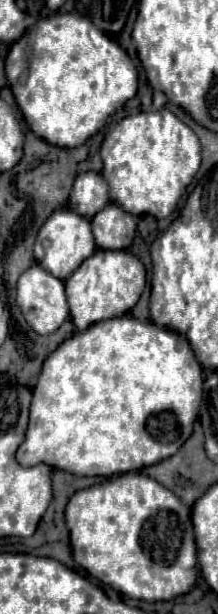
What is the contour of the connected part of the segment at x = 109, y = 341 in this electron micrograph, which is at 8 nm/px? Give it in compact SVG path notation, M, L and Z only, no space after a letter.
M132 316L110 318L92 324L84 332L76 332L44 360L44 368L34 386L30 424L16 452L16 460L22 466L42 462L76 476L136 472L178 452L192 434L200 400L202 366L182 334L158 328L152 322L140 322Z

